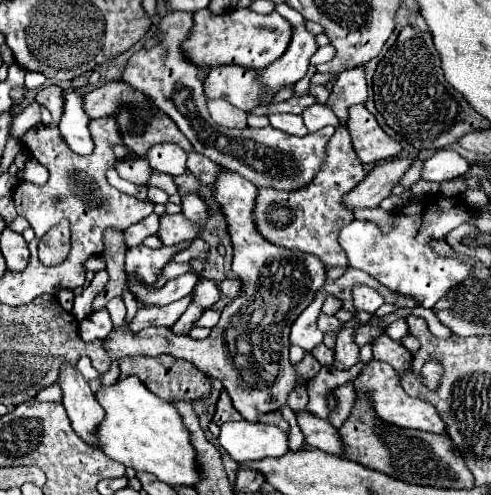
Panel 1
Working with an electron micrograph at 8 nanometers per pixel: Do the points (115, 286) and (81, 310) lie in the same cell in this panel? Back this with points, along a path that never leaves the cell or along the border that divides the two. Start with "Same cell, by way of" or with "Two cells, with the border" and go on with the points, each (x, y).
Two cells, with the border (93, 312), (92, 304), (94, 300), (104, 291), (105, 285), (109, 282), (109, 274), (108, 272), (106, 272), (106, 269)

